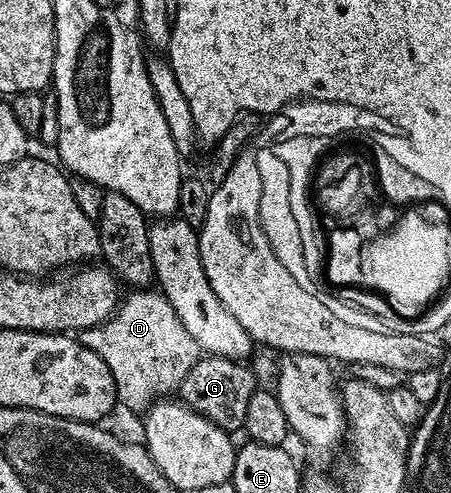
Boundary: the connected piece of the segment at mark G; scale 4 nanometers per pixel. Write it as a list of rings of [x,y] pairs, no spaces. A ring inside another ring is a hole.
[[[199,356],[192,371],[184,375],[184,383],[180,383],[177,396],[183,405],[204,415],[209,421],[216,423],[216,427],[231,435],[237,434],[236,431],[243,428],[248,403],[256,390],[254,373],[248,366],[249,364],[223,357]]]

